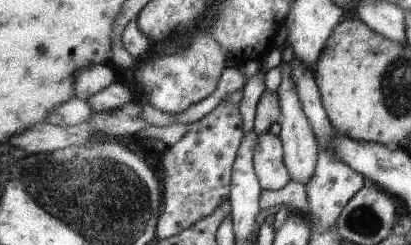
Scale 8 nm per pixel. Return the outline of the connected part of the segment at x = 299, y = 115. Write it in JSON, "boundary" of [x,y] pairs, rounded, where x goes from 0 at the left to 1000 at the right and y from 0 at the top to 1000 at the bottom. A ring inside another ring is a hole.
{"boundary":[[[706,253],[679,269],[686,282],[681,290],[684,331],[672,380],[676,380],[676,502],[681,510],[679,559],[689,596],[689,665],[696,698],[701,698],[706,739],[745,763],[745,747],[754,747],[754,722],[759,722],[769,678],[771,576],[730,437],[720,355],[715,355],[715,331],[706,314]]]}

